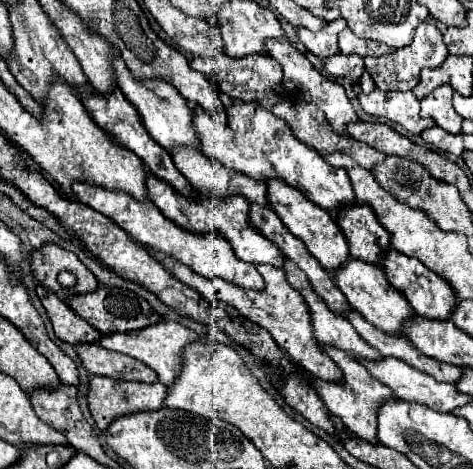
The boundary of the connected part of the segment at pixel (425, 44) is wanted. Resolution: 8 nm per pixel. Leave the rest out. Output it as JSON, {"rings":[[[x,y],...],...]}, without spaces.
{"rings":[[[424,21],[422,25],[418,25],[418,29],[414,33],[414,41],[410,45],[396,49],[390,55],[382,55],[377,58],[368,56],[363,60],[365,69],[372,75],[378,89],[382,89],[382,91],[410,91],[418,85],[422,69],[438,67],[438,65],[442,65],[442,61],[446,57],[448,57],[448,51],[446,51],[446,45],[442,41],[440,29],[434,23]]]}

